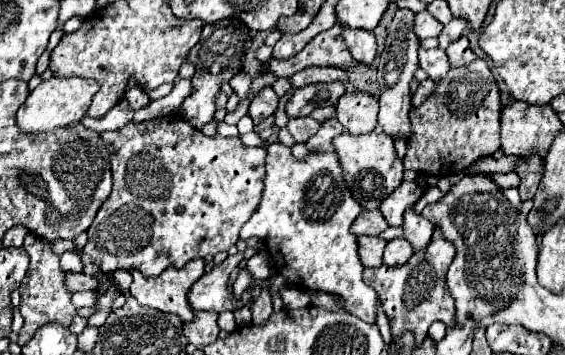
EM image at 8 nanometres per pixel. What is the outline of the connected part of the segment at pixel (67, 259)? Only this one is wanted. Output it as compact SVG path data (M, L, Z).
M64 252L64 254L62 254L62 258L60 258L60 266L62 266L64 272L68 272L68 270L76 270L76 266L78 266L78 270L82 270L82 262L80 262L80 258L76 260L76 256L72 256L70 252Z

